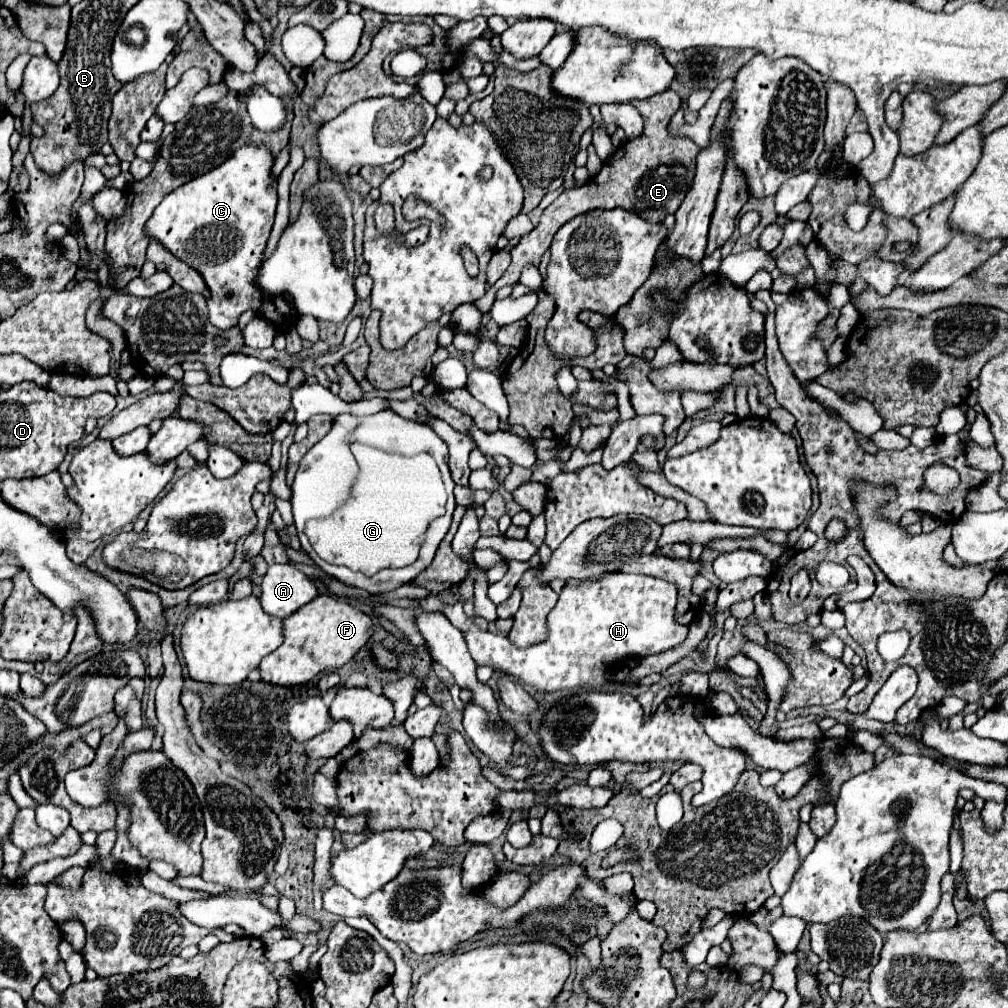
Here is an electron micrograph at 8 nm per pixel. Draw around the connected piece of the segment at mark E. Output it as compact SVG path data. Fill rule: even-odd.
M671 89L657 93L649 99L643 101L633 101L633 105L637 107L637 111L643 115L645 119L645 131L643 135L639 135L633 141L623 143L623 157L619 161L615 161L613 167L605 167L599 171L599 175L595 175L593 179L589 179L589 183L585 183L579 189L569 189L563 191L541 215L539 225L521 237L521 241L517 243L517 247L511 251L511 265L509 269L503 273L503 277L493 285L497 287L497 291L503 285L515 285L519 281L521 269L527 263L539 265L543 253L550 248L553 235L557 233L557 229L561 225L565 225L569 219L591 211L591 209L627 209L635 215L639 215L645 221L653 221L653 223L663 223L665 215L675 213L677 207L681 205L681 201L685 199L685 193L689 191L689 185L693 181L693 173L695 173L695 157L699 153L699 145L695 145L689 137L685 135L673 135L667 127L671 117L677 113L679 109L679 95L673 93ZM673 143L685 143L683 153L679 149L673 149Z

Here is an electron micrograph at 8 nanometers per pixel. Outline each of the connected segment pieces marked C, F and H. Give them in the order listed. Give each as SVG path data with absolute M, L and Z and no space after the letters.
M243 145L223 165L211 169L201 177L195 177L181 189L169 193L155 209L147 225L151 239L165 245L177 259L185 261L189 267L201 273L201 277L207 283L207 289L211 291L211 297L207 299L211 325L221 331L235 327L241 313L249 309L255 311L259 317L267 319L269 323L273 323L279 333L285 333L285 329L297 323L297 311L289 305L285 297L269 295L257 285L257 275L263 263L263 251L271 235L277 207L277 181L271 169L273 169L273 155L265 145Z
M321 595L303 605L297 613L283 619L283 645L259 663L261 681L269 685L295 687L313 681L319 673L339 669L369 641L373 621L351 603Z
M607 573L605 579L595 583L581 583L569 579L559 595L555 609L549 613L549 637L541 645L519 649L507 637L493 631L483 631L471 623L463 613L461 602L445 603L439 593L431 593L427 599L385 599L373 597L373 603L387 603L405 609L421 609L427 613L443 613L449 617L467 643L467 649L477 665L489 665L491 669L513 675L519 683L531 685L537 691L581 691L585 687L603 685L605 671L621 663L627 655L649 657L677 647L685 641L689 627L677 625L673 619L677 603L677 587L667 581L645 575Z

